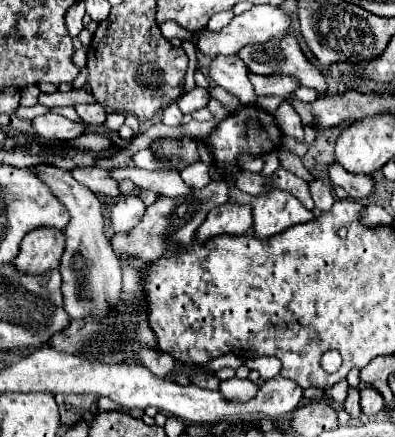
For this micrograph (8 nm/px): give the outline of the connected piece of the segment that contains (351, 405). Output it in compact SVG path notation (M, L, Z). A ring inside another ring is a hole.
M349 387L349 395L345 399L345 409L351 417L359 417L361 415L361 407L359 407L359 389L361 387Z

